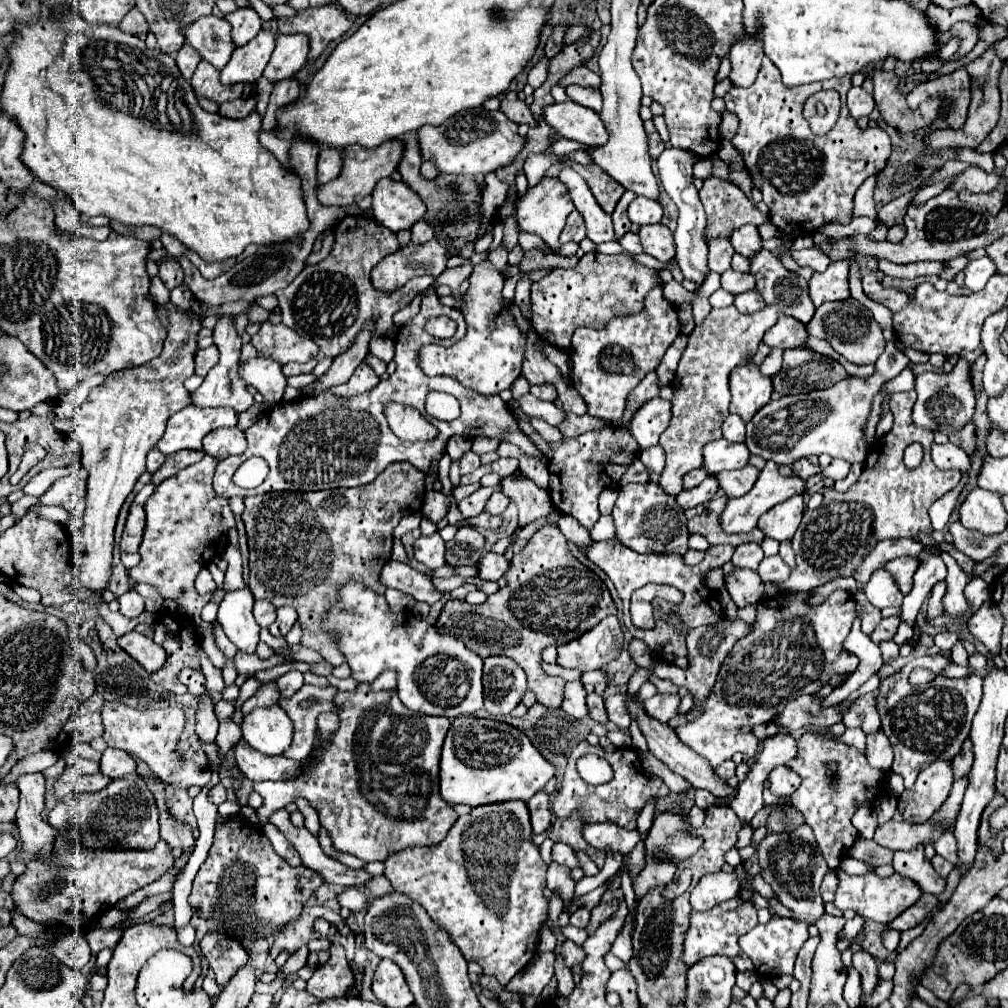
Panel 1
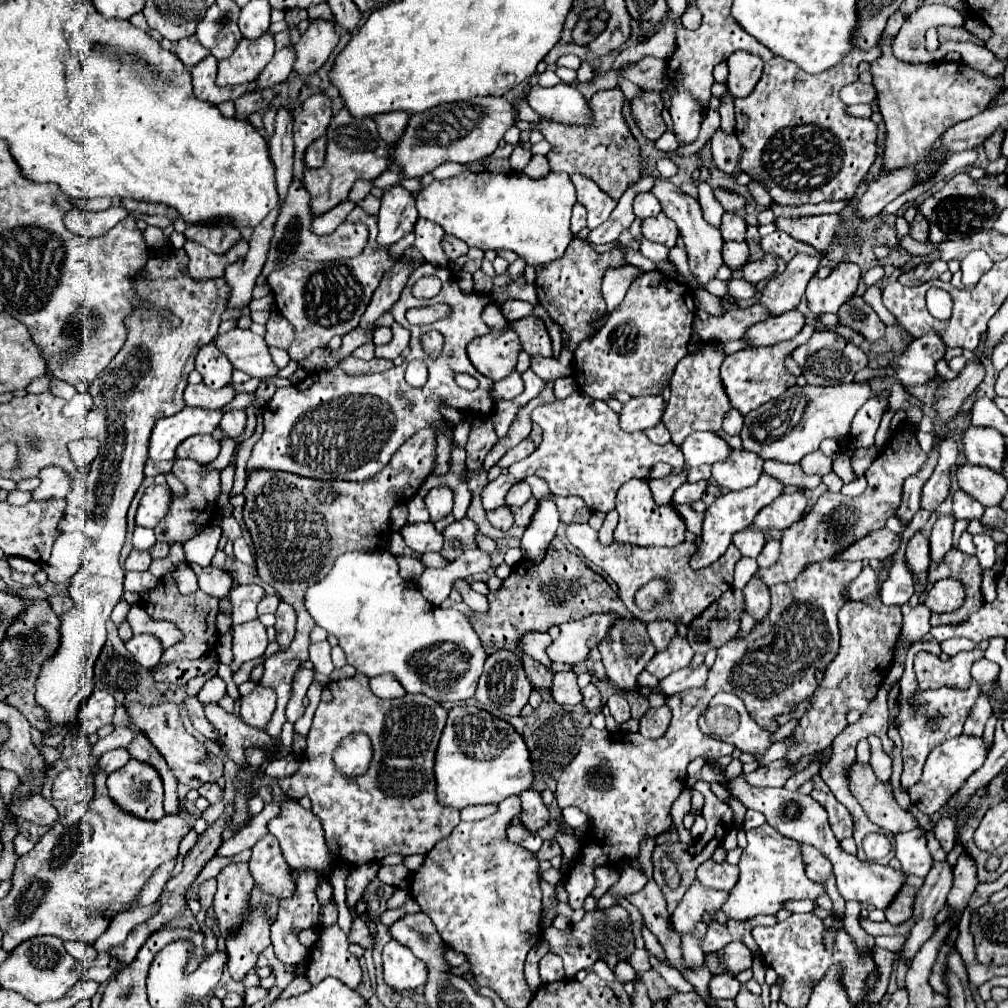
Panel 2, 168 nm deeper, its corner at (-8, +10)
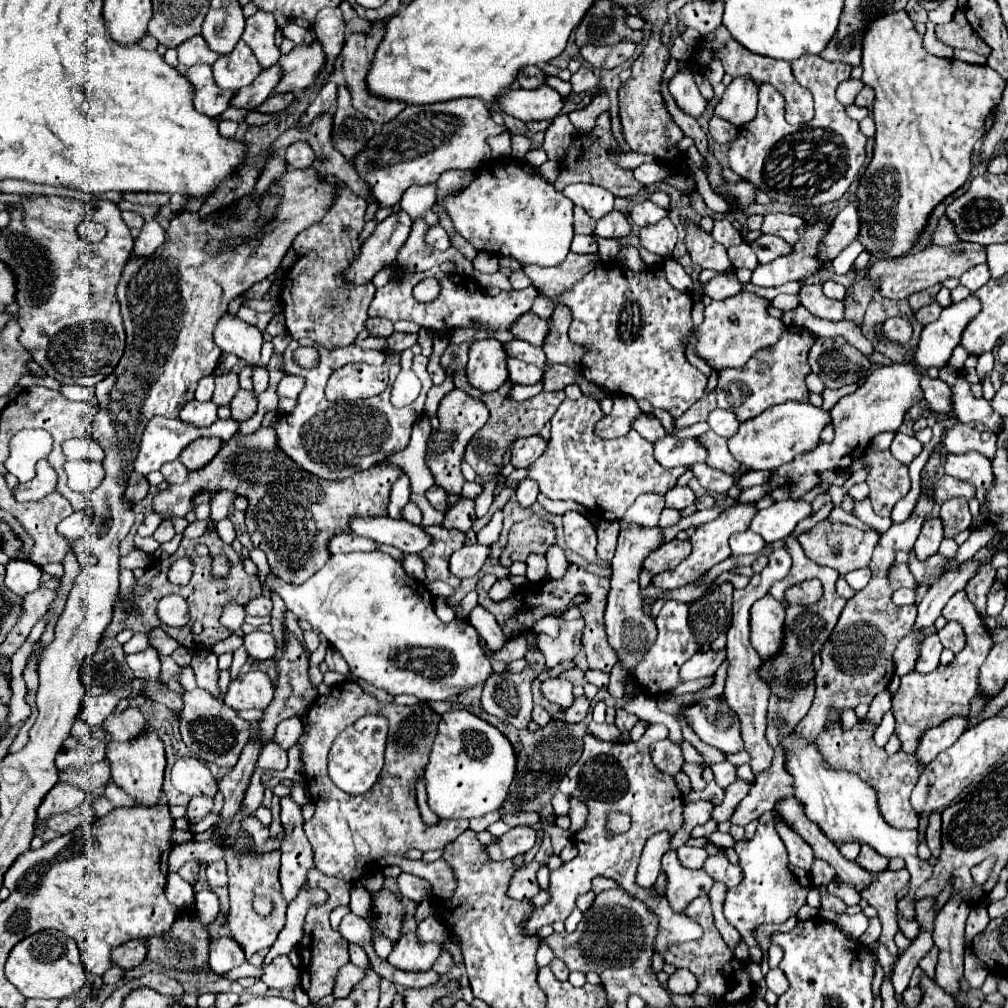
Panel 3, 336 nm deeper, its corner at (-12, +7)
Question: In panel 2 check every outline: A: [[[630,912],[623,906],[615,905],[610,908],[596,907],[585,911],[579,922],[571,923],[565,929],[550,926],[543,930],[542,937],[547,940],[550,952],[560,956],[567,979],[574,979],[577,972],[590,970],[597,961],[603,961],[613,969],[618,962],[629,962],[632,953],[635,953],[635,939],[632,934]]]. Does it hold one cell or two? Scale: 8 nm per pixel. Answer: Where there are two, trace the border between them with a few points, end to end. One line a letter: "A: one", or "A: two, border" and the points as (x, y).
A: one

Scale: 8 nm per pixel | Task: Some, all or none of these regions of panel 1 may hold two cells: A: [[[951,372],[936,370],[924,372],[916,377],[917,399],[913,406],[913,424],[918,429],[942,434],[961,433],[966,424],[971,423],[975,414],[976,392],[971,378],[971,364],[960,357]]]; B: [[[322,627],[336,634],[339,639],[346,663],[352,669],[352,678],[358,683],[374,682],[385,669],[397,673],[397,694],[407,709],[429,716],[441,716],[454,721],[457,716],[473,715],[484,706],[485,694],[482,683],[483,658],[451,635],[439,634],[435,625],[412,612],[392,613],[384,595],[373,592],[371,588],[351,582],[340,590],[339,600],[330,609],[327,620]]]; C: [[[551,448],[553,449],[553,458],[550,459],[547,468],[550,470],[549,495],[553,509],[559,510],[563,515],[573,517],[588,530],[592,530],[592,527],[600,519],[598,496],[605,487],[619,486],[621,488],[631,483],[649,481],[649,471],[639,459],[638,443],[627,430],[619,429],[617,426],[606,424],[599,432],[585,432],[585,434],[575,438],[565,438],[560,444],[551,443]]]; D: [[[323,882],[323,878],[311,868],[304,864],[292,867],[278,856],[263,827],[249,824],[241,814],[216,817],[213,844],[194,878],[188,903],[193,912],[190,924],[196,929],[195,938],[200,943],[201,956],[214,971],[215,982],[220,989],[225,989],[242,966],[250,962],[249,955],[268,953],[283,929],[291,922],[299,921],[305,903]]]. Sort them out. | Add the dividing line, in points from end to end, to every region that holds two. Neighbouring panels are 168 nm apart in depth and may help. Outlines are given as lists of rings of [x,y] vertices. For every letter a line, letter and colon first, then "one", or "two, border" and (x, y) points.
A: one
B: one
C: two, border (638, 459), (636, 458), (618, 478), (617, 483), (619, 485)
D: two, border (199, 942), (209, 932), (219, 932), (236, 940), (249, 954)

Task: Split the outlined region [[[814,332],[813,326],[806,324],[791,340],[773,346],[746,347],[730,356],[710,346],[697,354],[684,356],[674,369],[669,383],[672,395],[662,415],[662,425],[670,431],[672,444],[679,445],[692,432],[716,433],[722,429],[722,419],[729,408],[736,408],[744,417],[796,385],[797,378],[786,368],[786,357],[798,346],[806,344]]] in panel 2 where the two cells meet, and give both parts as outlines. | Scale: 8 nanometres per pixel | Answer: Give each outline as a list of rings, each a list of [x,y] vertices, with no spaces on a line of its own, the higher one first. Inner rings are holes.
[[[806,324],[791,340],[777,342],[773,346],[746,347],[730,354],[730,356],[725,356],[720,368],[720,378],[731,407],[739,410],[744,417],[751,410],[756,410],[769,400],[776,399],[776,397],[784,394],[788,388],[796,385],[797,378],[786,368],[786,357],[791,356],[798,346],[806,344],[814,332],[813,326]]]
[[[710,346],[697,354],[687,354],[678,362],[669,383],[672,395],[662,415],[662,425],[670,431],[672,444],[679,445],[692,432],[716,433],[722,429],[722,419],[731,408],[720,378],[724,359],[723,353]]]

